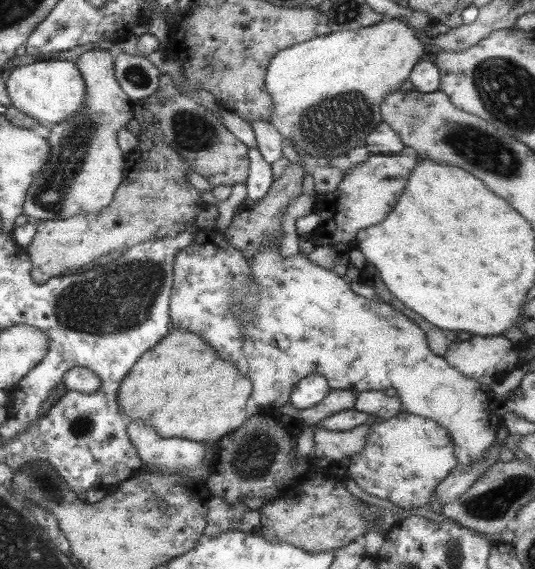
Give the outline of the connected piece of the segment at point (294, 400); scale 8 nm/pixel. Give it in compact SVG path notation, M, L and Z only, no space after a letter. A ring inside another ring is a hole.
M313 373L304 377L295 386L290 402L297 409L309 409L318 405L330 393L330 390L329 381L322 374Z

